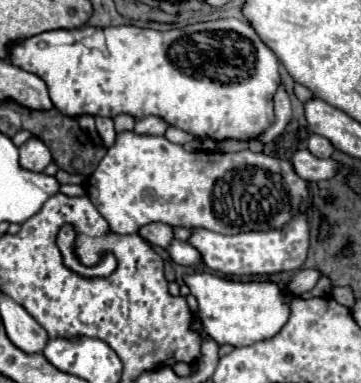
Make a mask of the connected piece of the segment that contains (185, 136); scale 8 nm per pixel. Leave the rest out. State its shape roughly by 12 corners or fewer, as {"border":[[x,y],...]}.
{"border":[[171,125],[165,137],[179,145],[197,139],[195,136]]}

